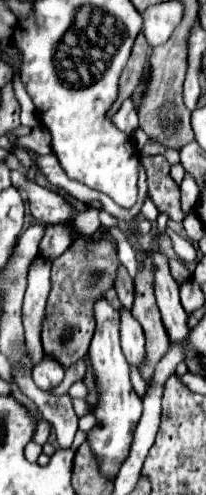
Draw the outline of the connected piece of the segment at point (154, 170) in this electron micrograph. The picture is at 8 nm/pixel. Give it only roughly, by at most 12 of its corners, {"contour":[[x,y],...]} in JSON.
{"contour":[[141,156],[149,198],[181,222],[179,184],[163,156]]}

